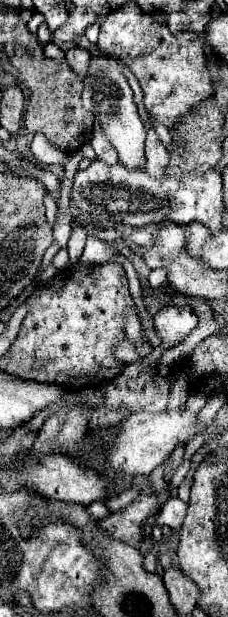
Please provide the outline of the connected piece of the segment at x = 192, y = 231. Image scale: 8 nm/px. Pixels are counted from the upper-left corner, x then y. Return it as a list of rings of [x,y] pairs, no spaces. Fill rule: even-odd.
[[[193,222],[189,226],[185,226],[185,250],[189,256],[199,258],[201,256],[201,246],[205,246],[205,242],[209,242],[211,238],[211,230],[201,226],[201,222]]]

